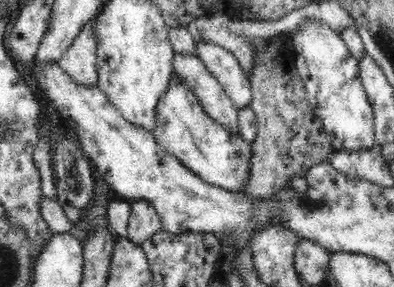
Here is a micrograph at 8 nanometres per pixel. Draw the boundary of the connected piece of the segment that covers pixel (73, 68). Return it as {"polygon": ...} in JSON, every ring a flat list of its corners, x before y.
{"polygon":[[94,22,85,23,57,62,74,82,84,86,99,86,96,44]]}

